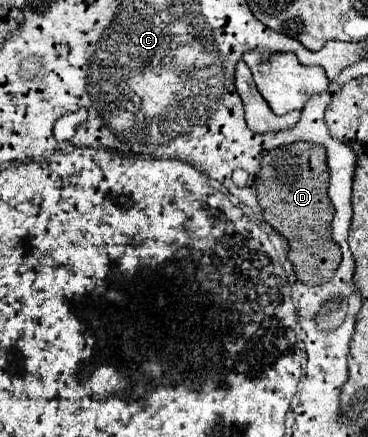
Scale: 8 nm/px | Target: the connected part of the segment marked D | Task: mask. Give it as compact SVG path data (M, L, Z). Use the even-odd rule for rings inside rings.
M295 143L271 151L261 161L261 173L257 177L257 197L265 221L289 241L289 261L295 267L297 279L305 285L329 281L341 263L341 249L331 241L333 205L327 197L327 173L323 147Z

